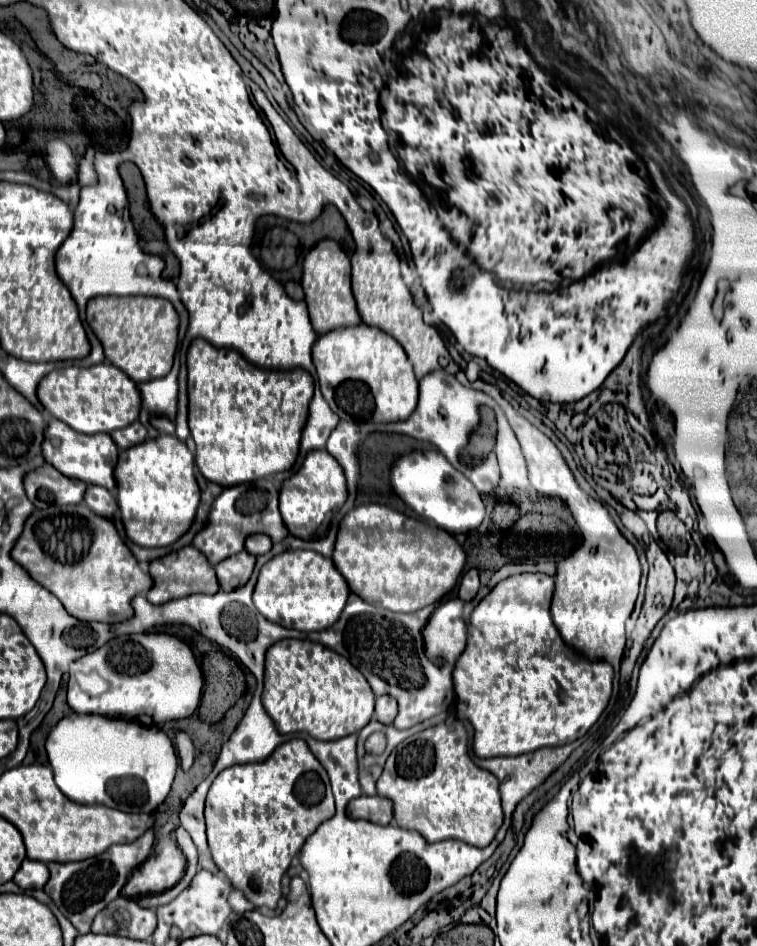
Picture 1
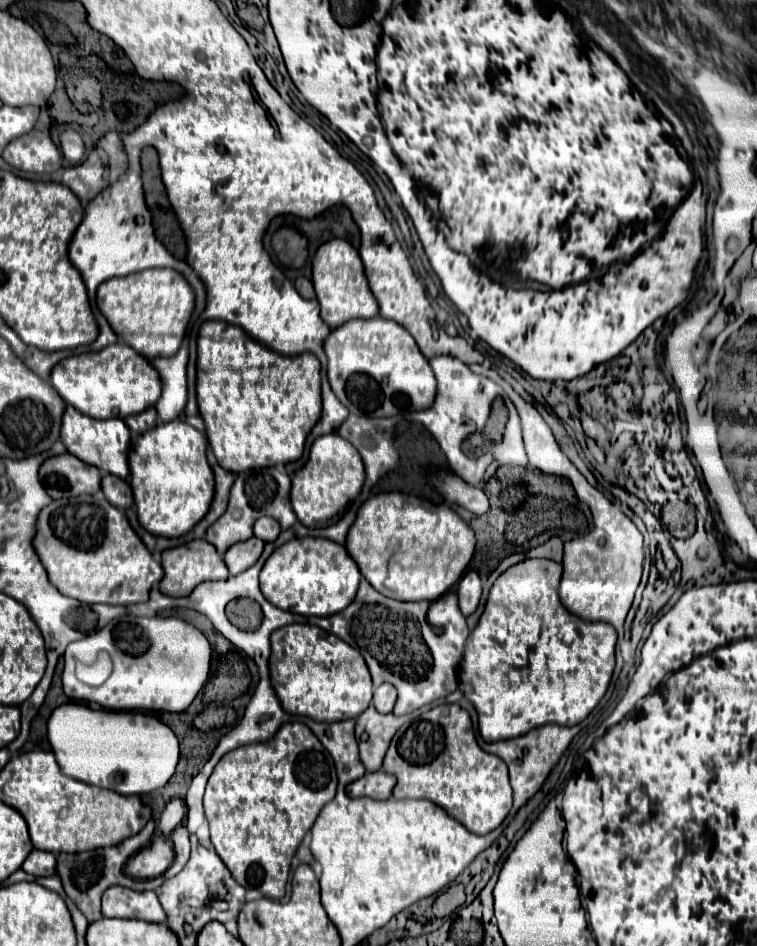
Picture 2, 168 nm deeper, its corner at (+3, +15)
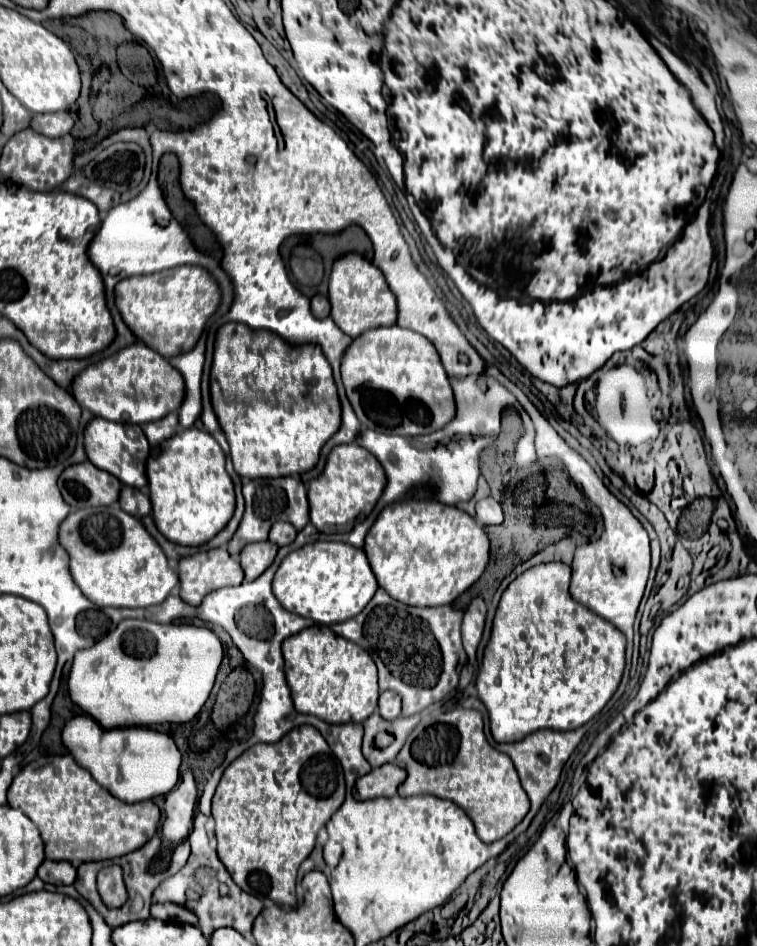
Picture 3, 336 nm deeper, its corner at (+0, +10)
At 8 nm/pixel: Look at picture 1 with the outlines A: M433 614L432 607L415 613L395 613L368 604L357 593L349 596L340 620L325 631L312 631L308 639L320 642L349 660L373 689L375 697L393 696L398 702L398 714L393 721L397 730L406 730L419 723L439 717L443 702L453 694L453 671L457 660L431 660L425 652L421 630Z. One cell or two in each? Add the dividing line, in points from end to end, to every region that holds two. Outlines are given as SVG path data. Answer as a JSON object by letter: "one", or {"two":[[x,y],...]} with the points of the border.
{"A":"one"}

